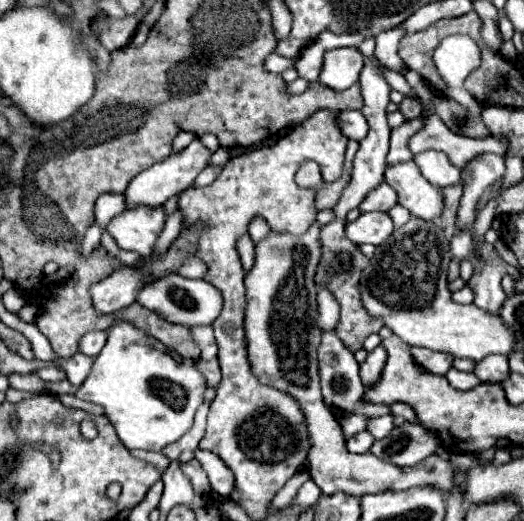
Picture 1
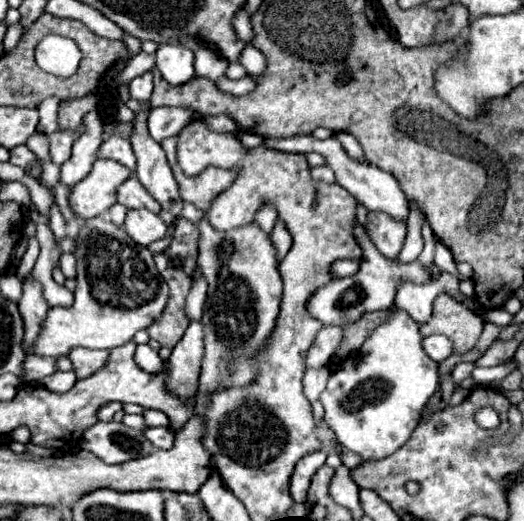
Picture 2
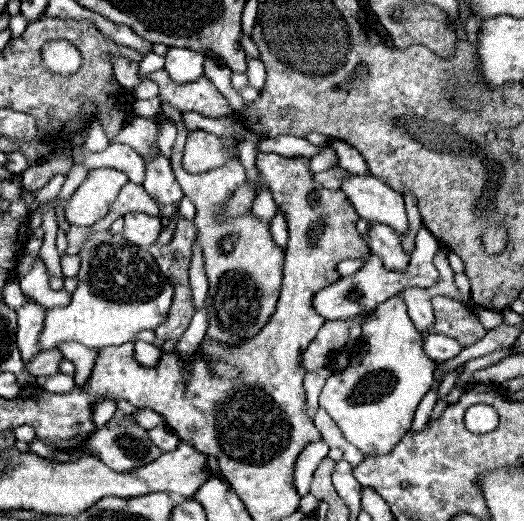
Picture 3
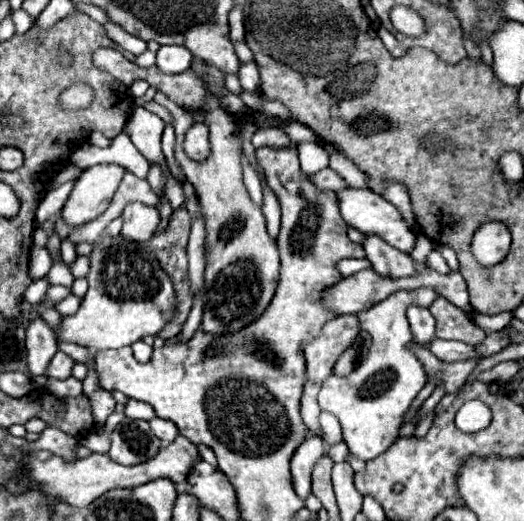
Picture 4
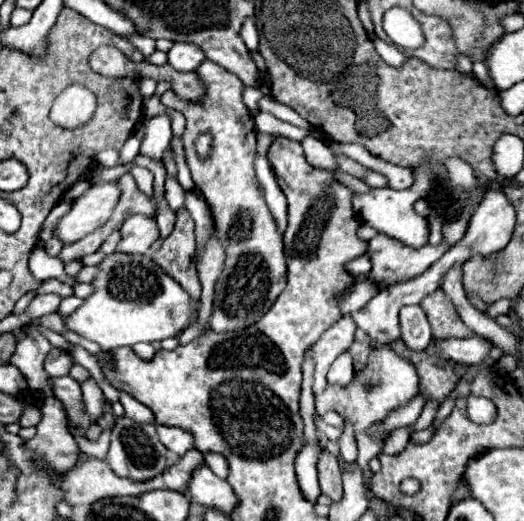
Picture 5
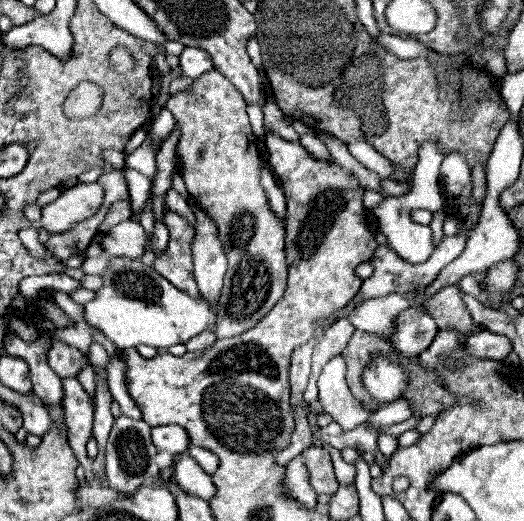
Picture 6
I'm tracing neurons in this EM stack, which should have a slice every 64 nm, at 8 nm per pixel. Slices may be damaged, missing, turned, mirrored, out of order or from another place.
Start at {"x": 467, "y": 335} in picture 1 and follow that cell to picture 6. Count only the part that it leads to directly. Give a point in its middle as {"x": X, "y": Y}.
{"x": 142, "y": 305}

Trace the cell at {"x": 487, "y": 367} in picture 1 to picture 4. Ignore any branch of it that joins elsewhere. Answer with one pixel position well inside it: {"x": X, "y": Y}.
{"x": 61, "y": 368}

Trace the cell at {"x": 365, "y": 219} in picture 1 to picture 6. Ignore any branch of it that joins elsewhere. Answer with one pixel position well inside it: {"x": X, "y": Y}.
{"x": 128, "y": 240}

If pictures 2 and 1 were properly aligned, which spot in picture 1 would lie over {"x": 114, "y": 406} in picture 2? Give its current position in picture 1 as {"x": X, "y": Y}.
{"x": 407, "y": 407}

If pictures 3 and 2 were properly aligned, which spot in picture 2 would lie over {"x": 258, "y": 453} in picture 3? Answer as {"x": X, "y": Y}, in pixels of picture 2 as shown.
{"x": 255, "y": 455}

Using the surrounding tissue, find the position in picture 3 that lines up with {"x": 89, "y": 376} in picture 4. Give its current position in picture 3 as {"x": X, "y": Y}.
{"x": 83, "y": 375}

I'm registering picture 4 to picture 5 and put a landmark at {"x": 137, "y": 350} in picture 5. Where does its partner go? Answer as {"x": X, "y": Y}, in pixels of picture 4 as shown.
{"x": 133, "y": 348}

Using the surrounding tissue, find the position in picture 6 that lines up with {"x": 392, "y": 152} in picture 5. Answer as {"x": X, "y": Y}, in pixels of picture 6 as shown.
{"x": 396, "y": 155}

